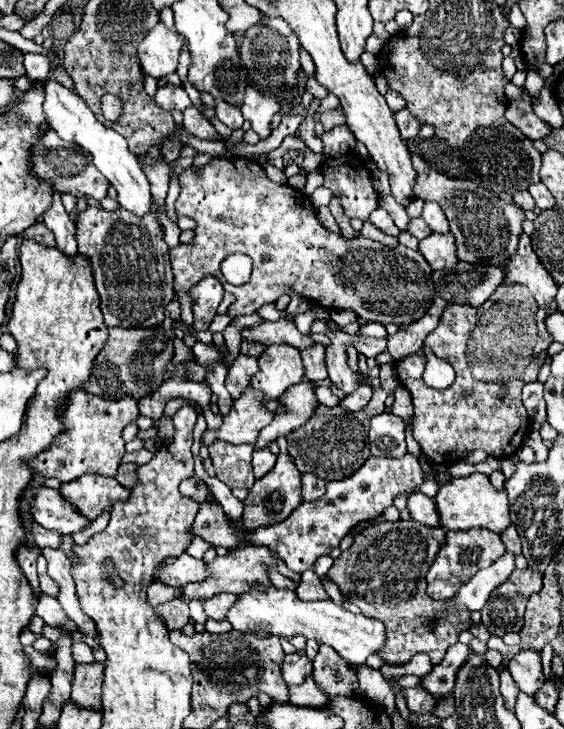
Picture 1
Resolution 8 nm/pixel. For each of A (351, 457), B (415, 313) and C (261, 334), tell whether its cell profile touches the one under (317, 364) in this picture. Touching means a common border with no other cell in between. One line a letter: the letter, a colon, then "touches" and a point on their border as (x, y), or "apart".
A: apart
B: apart
C: touches (307, 347)

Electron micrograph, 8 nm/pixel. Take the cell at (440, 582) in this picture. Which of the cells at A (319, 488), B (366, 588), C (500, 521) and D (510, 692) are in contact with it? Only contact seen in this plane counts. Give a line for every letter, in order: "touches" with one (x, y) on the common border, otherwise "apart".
A: apart
B: touches (429, 568)
C: touches (475, 528)
D: apart

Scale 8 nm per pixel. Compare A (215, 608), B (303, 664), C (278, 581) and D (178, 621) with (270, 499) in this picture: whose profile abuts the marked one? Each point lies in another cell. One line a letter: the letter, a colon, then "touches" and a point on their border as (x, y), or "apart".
A: apart
B: apart
C: apart
D: apart

